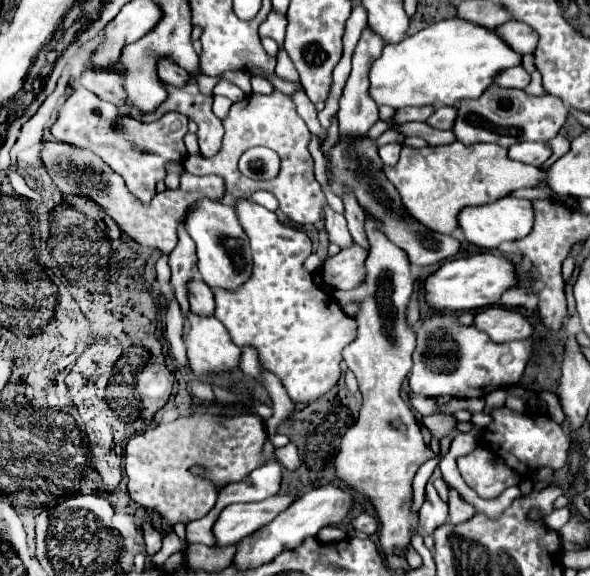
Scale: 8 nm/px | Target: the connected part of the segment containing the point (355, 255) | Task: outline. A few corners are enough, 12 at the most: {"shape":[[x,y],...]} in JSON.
{"shape":[[342,248],[322,264],[324,284],[354,288],[364,278],[366,250]]}

